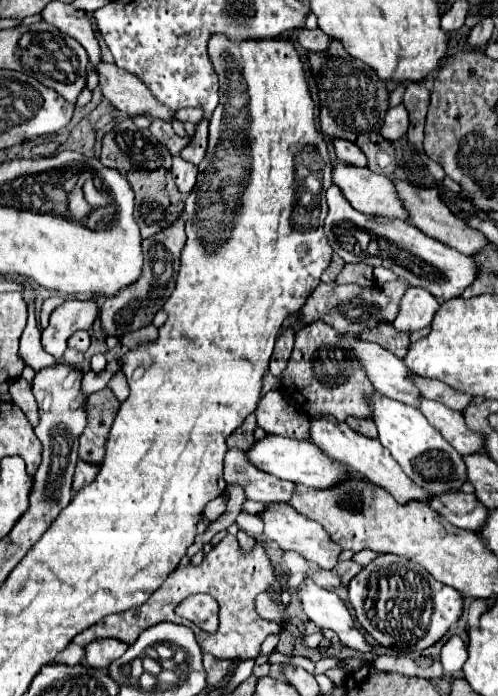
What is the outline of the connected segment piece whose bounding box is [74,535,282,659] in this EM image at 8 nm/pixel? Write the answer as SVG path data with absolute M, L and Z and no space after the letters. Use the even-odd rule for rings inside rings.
M226 535L218 545L212 547L212 551L208 555L204 555L200 565L186 565L182 569L172 571L168 575L168 579L164 581L164 585L160 585L160 589L156 589L156 593L152 593L152 597L144 605L140 605L136 609L128 609L124 613L114 613L114 615L104 617L104 621L98 621L96 625L92 625L86 631L82 631L80 635L76 635L74 643L78 643L80 647L86 647L94 639L114 637L114 639L124 641L126 645L132 645L144 629L148 629L156 623L169 621L192 628L201 650L212 653L216 659L254 659L260 653L262 641L270 633L280 631L278 623L262 619L254 609L254 597L258 593L266 591L268 587L282 591L282 585L274 577L274 569L270 565L270 559L268 559L264 547L256 545L250 553L242 553L238 547L238 539L234 535ZM192 593L208 593L218 601L220 627L218 627L216 635L205 634L187 619L174 615L174 607Z

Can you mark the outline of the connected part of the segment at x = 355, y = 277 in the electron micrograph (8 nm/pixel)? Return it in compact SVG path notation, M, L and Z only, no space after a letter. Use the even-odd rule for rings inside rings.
M364 263L344 265L344 269L336 277L336 283L358 283L358 285L364 285L364 287L374 287L376 285L374 275L372 275L372 267L364 265Z

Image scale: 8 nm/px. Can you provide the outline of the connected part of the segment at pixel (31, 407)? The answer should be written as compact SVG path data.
M16 377L16 381L10 381L8 385L10 385L8 391L12 395L12 401L24 411L30 425L36 427L38 425L38 405L36 405L36 399L30 391L30 383L24 377Z

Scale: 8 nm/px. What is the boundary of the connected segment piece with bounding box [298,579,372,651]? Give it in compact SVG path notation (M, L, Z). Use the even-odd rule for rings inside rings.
M312 579L304 581L304 587L298 589L298 597L302 601L304 613L308 619L318 625L320 629L332 629L338 633L340 641L346 647L358 649L358 651L370 651L372 647L366 643L360 631L356 631L356 625L352 621L352 615L344 601L328 589L318 587Z

